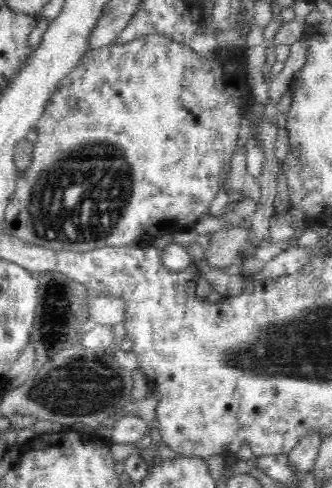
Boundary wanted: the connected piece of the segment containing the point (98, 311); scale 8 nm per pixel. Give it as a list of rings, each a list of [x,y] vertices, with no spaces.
[[[90,296],[86,304],[89,311],[89,325],[113,327],[125,320],[127,305],[123,299]]]

